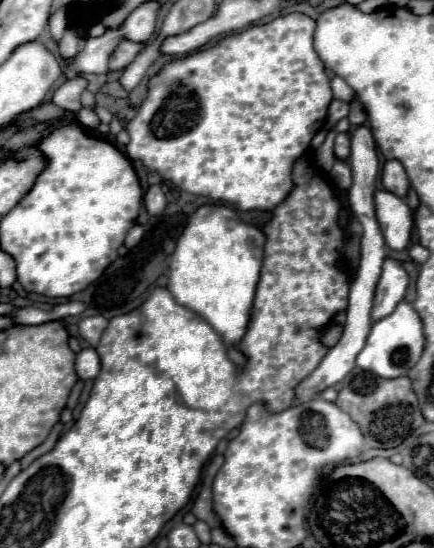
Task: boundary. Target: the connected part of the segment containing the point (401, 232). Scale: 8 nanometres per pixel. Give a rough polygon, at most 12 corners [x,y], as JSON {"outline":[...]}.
{"outline":[[375,192],[385,244],[405,250],[413,230],[407,202]]}

